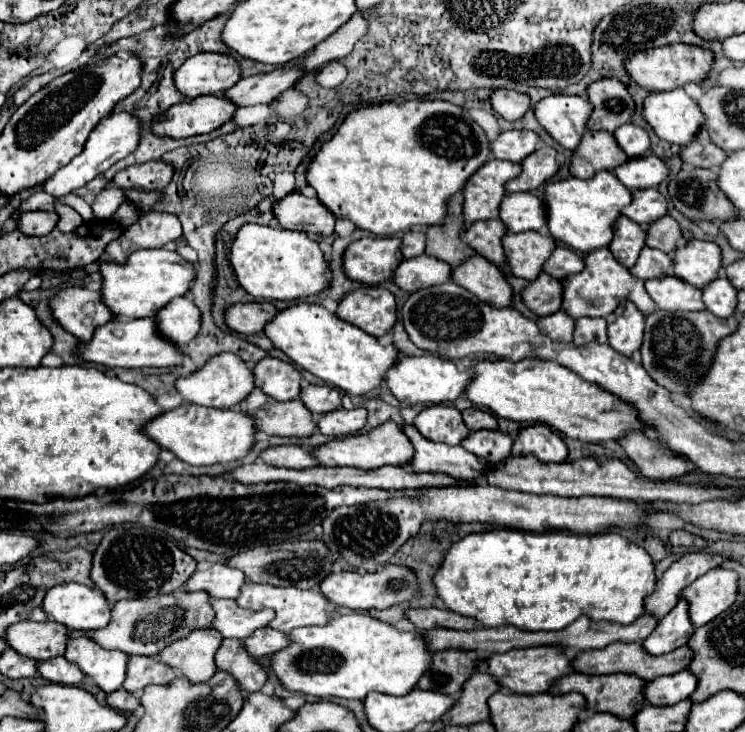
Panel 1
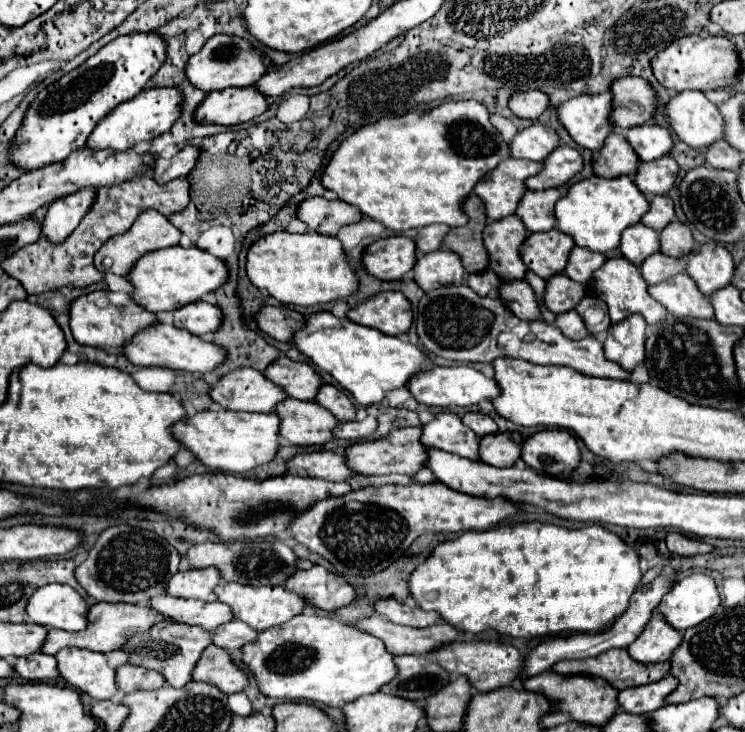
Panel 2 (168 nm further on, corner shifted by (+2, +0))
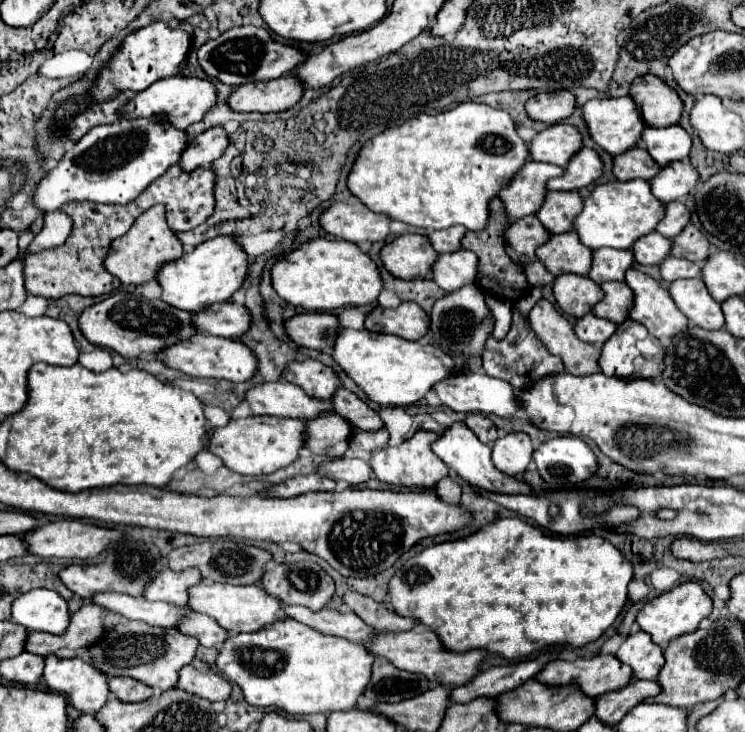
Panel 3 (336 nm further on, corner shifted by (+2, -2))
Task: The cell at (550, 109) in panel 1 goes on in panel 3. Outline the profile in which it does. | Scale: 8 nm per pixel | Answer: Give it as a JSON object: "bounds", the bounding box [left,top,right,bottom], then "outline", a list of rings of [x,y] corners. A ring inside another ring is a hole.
{"bounds":[582,96,646,156],"outline":[[[630,96],[590,100],[590,102],[584,104],[582,110],[584,110],[584,120],[588,122],[588,128],[590,128],[590,134],[592,134],[594,142],[600,144],[606,152],[610,152],[614,156],[634,148],[640,142],[642,132],[646,128],[646,122],[642,122],[642,118],[638,114],[638,108],[636,108],[636,102]]]}

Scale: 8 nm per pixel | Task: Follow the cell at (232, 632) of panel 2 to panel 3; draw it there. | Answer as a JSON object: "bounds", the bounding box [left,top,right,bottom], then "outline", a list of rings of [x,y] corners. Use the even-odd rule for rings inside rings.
{"bounds":[176,612,228,646],"outline":[[[188,612],[184,618],[180,618],[176,628],[182,634],[196,638],[202,646],[216,646],[218,642],[224,642],[228,638],[228,632],[222,630],[222,626],[218,626],[218,622],[214,622],[206,614],[198,614],[198,612]]]}

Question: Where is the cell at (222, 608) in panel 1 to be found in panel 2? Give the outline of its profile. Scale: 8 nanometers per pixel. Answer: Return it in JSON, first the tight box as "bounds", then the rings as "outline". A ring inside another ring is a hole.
{"bounds":[148,596,234,630],"outline":[[[156,596],[148,602],[150,608],[170,616],[180,624],[198,624],[206,630],[216,630],[222,624],[234,620],[234,612],[222,602],[202,602],[194,598],[174,598],[174,596]]]}

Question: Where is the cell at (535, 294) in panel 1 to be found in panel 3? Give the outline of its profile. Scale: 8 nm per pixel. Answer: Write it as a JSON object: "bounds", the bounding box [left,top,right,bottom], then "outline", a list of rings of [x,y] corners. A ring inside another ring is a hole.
{"bounds":[554,274,604,318],"outline":[[[562,274],[554,280],[554,296],[564,314],[570,318],[582,318],[604,298],[604,292],[600,284],[592,282],[588,276]]]}

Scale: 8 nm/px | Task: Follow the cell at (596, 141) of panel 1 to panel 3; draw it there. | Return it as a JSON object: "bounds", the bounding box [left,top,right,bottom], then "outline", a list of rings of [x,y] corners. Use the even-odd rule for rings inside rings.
{"bounds":[614,146,660,180],"outline":[[[638,146],[614,158],[614,174],[618,180],[652,180],[658,172],[660,164],[644,148]]]}

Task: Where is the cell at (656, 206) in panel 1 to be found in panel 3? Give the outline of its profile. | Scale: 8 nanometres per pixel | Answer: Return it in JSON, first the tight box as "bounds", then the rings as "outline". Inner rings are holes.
{"bounds":[658,202,690,238],"outline":[[[682,202],[666,204],[666,216],[658,224],[658,232],[666,238],[676,238],[690,224],[690,210]]]}

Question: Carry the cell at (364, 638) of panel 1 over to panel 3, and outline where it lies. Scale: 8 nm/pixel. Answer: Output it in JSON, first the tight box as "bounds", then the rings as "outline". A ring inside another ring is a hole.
{"bounds":[216,618,374,714],"outline":[[[292,618],[276,620],[256,632],[232,634],[216,656],[216,668],[242,688],[248,704],[272,706],[288,714],[352,710],[370,680],[372,662],[374,656],[362,644],[318,634]]]}

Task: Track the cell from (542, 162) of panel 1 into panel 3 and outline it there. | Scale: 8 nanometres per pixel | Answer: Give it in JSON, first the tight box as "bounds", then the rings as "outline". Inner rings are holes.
{"bounds":[550,148,604,190],"outline":[[[582,148],[566,168],[566,174],[562,178],[550,180],[550,190],[582,190],[590,184],[594,184],[602,176],[604,164],[596,150]]]}

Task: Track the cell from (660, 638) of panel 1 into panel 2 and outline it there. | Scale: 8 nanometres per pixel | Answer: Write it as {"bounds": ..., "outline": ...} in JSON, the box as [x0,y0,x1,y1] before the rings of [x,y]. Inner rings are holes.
{"bounds":[628,612,682,664],"outline":[[[656,612],[646,624],[644,632],[628,646],[628,654],[646,664],[664,662],[672,656],[672,652],[680,646],[682,634],[672,628],[660,612]]]}

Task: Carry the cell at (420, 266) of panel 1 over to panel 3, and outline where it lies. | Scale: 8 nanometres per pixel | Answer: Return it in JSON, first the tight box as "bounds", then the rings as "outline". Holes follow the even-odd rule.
{"bounds":[432,250,478,292],"outline":[[[458,250],[454,254],[442,254],[432,266],[434,282],[446,292],[456,292],[476,280],[478,256],[470,250]]]}

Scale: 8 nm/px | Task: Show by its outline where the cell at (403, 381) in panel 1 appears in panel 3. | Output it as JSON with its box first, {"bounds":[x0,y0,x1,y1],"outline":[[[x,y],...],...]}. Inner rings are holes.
{"bounds":[434,372,522,418],"outline":[[[462,372],[458,376],[450,376],[442,382],[438,382],[434,386],[434,390],[438,392],[438,398],[442,400],[442,404],[456,410],[456,412],[466,412],[466,414],[468,412],[480,412],[480,414],[496,414],[502,418],[512,418],[522,408],[522,404],[518,402],[516,390],[508,382],[490,378],[488,374]]]}

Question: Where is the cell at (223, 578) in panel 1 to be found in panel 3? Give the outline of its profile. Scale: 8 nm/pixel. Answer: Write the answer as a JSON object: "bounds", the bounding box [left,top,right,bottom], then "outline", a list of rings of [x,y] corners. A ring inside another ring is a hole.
{"bounds":[144,568,202,606],"outline":[[[164,568],[156,578],[152,578],[144,588],[146,600],[162,600],[176,606],[186,606],[186,588],[192,586],[192,582],[200,582],[202,576],[198,570],[182,570],[174,572],[170,568]]]}

